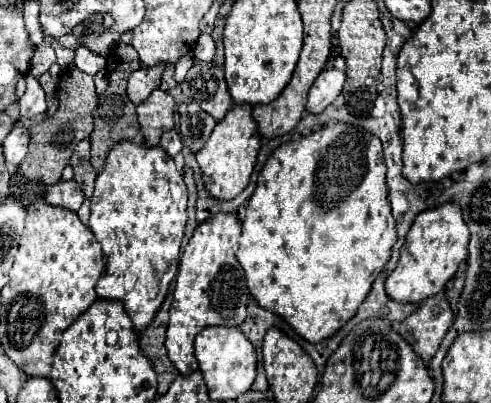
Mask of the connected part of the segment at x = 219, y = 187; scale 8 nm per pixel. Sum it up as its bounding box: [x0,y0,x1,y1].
[196,104,260,200]

